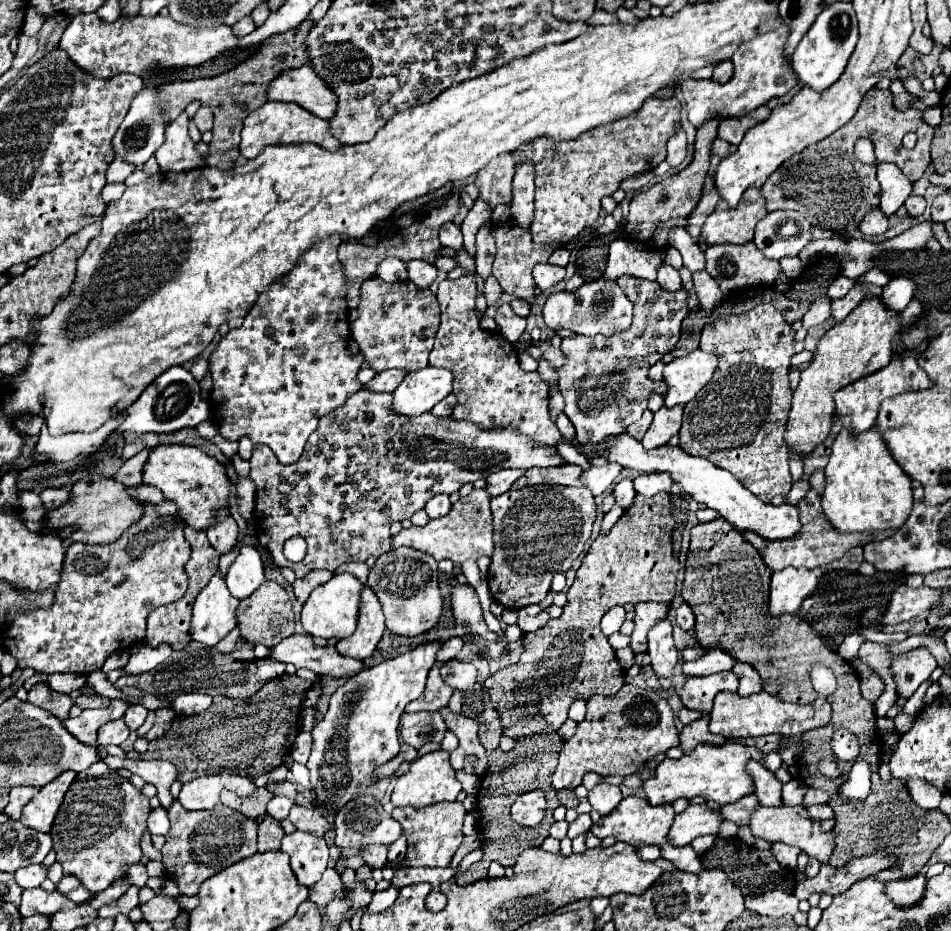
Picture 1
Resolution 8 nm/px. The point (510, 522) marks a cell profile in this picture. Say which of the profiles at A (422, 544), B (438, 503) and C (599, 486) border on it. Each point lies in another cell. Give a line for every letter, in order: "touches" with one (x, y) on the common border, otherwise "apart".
A: touches (492, 527)
B: apart
C: touches (589, 490)

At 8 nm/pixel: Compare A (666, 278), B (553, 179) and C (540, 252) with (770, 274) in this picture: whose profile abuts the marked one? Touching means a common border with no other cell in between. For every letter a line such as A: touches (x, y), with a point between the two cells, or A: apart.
A: apart
B: apart
C: apart

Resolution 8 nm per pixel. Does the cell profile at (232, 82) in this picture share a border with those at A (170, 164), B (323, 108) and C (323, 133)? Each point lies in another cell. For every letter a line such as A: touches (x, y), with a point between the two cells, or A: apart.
A: touches (176, 116)
B: touches (279, 75)
C: touches (243, 123)

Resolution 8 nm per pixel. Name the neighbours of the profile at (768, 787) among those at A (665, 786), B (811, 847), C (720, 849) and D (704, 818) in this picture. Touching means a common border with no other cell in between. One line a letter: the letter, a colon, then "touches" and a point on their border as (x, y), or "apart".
A: touches (750, 774)
B: touches (770, 806)
C: apart
D: apart

